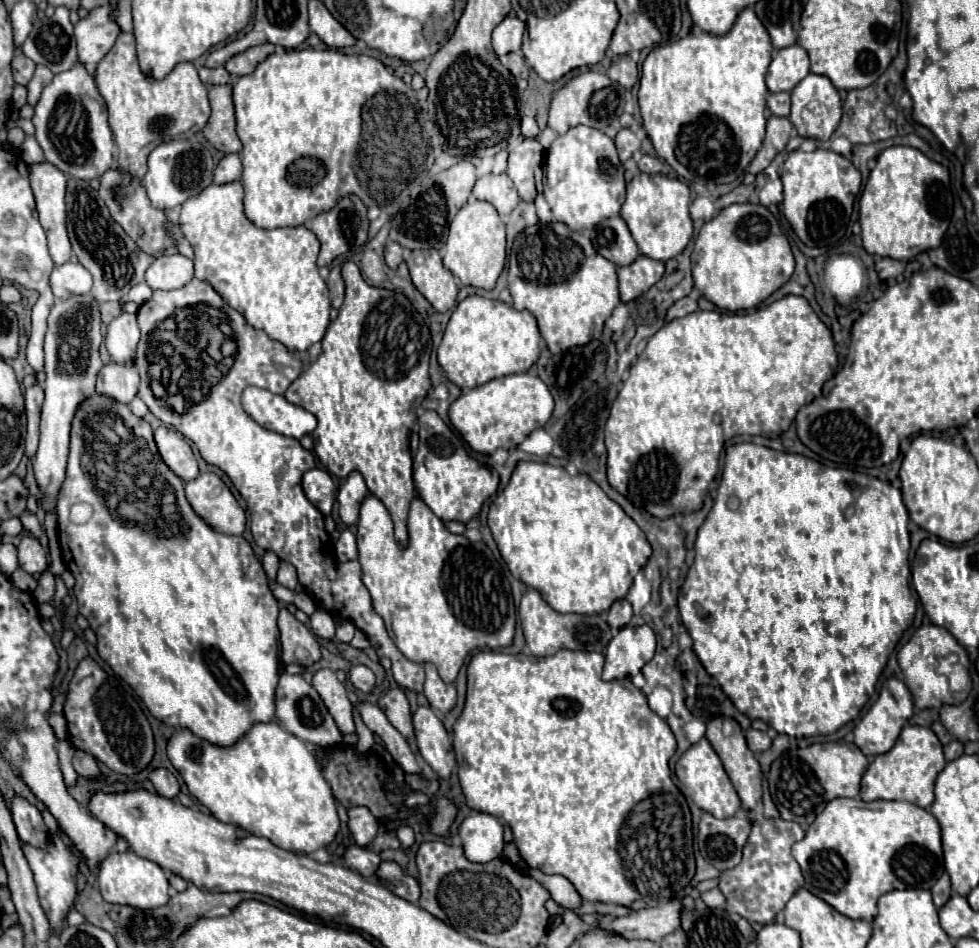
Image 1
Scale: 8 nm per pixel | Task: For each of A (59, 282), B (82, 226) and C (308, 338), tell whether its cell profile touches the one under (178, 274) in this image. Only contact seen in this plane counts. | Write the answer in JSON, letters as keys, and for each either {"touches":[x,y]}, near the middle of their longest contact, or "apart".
{"A":"apart","B":{"touches":[147,268]},"C":{"touches":[193,268]}}

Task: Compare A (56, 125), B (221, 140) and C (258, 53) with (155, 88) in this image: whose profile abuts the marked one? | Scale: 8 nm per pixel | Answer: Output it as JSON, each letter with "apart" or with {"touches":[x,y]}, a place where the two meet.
{"A":{"touches":[107,118]},"B":{"touches":[210,110]},"C":"apart"}

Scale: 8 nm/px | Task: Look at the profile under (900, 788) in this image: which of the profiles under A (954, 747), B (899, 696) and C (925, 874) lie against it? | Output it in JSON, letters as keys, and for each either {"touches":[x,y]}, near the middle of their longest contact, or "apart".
{"A":{"touches":[944,755]},"B":{"touches":[893,744]},"C":{"touches":[893,799]}}

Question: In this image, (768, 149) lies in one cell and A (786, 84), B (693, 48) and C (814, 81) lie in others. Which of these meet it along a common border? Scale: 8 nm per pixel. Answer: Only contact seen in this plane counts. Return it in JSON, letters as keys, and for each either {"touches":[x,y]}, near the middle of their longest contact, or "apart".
{"A":"apart","B":{"touches":[761,143]},"C":{"touches":[791,123]}}

